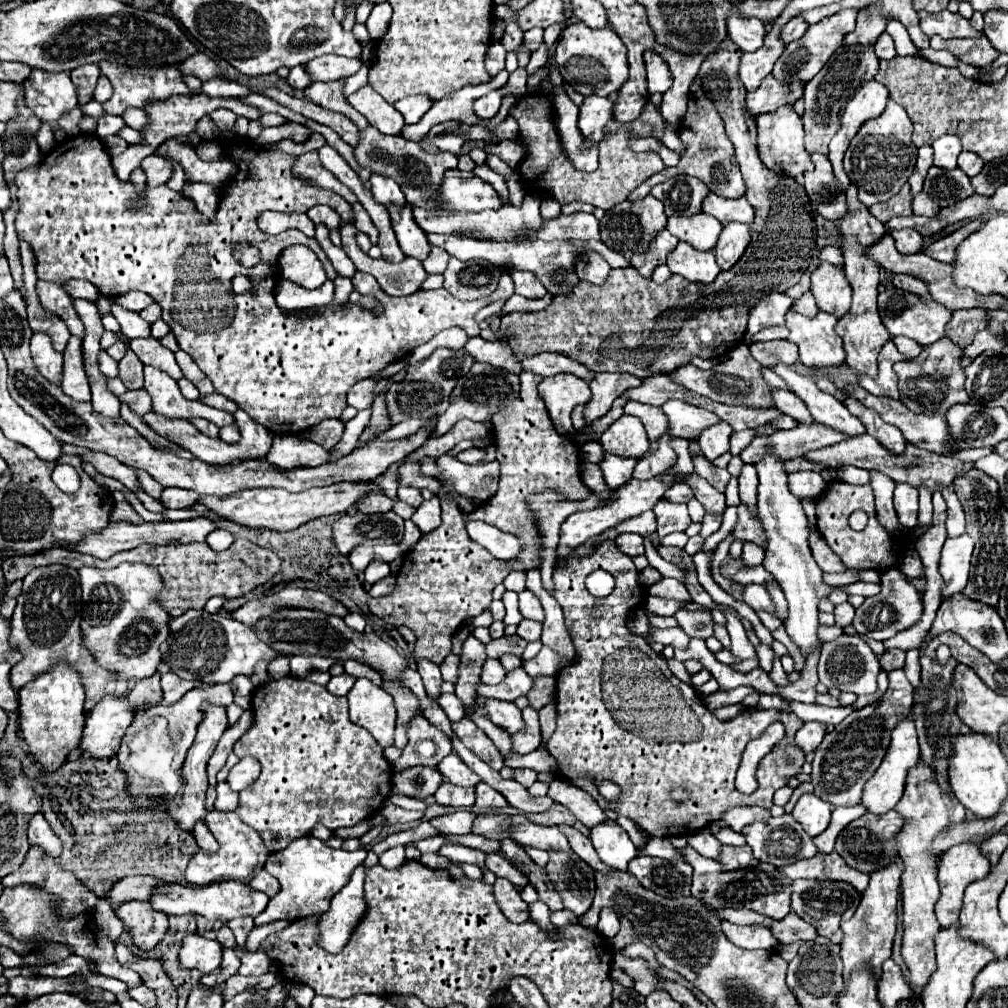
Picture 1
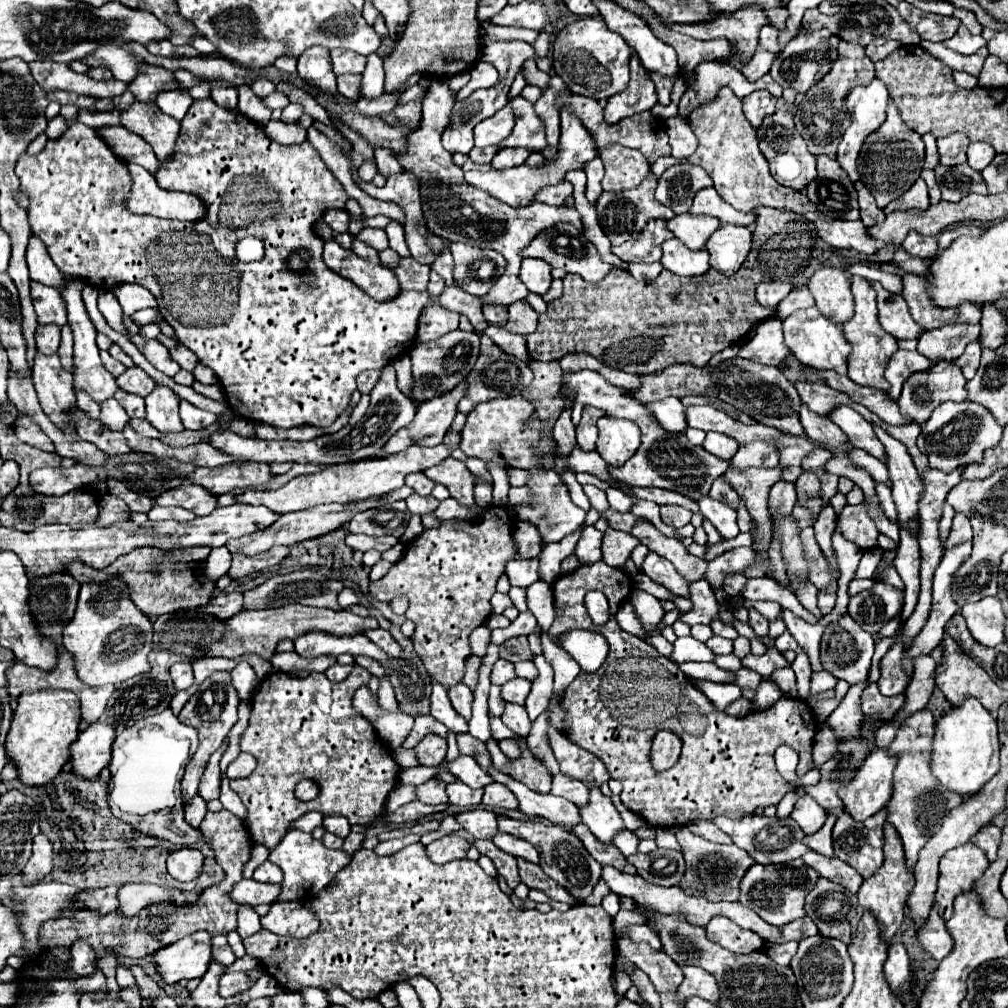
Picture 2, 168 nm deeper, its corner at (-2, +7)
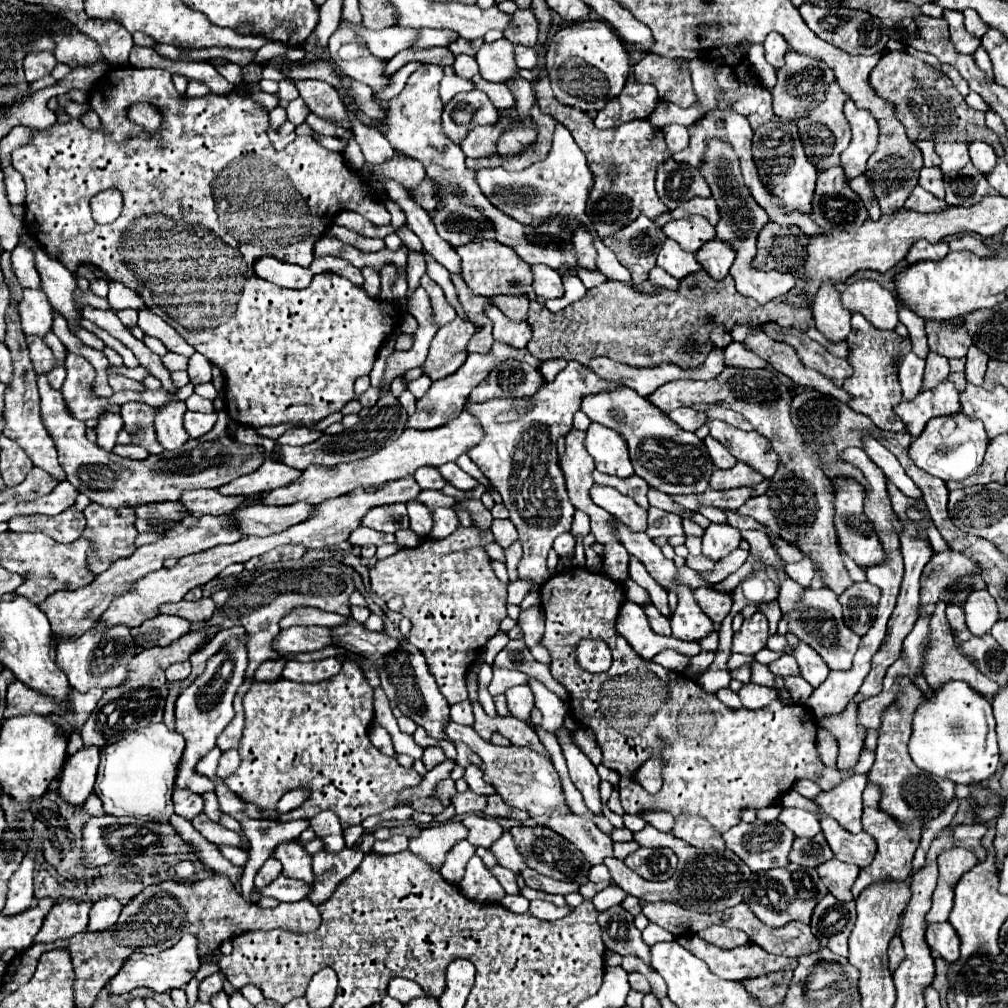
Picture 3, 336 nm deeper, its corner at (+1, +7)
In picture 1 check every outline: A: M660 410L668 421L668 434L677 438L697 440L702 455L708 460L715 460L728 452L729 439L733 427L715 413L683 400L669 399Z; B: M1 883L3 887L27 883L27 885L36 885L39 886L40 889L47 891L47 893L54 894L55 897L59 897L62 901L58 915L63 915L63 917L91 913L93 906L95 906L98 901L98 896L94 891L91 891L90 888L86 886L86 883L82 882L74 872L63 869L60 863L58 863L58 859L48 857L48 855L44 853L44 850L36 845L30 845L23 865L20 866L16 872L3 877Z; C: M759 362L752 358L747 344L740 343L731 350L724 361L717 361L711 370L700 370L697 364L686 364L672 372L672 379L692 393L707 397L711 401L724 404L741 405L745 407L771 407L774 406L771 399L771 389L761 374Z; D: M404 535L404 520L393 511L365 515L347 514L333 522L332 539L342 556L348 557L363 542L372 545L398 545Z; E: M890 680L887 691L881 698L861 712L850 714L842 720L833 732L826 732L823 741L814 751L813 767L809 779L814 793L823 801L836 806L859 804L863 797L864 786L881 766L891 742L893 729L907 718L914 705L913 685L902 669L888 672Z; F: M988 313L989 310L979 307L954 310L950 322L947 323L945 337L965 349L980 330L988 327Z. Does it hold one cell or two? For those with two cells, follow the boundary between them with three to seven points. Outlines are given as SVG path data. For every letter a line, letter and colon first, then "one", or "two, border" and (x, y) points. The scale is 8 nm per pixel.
A: two, border (720, 419), (708, 425), (695, 439)
B: one
C: one
D: one
E: one
F: one

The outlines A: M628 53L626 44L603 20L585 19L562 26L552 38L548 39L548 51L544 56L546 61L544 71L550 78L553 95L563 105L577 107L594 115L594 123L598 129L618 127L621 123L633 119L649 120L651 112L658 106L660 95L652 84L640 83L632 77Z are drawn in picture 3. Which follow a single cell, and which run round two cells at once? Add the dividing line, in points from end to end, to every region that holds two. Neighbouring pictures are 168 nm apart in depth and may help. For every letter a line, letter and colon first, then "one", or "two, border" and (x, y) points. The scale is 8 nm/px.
A: two, border (631, 76), (624, 83), (619, 93), (593, 114)

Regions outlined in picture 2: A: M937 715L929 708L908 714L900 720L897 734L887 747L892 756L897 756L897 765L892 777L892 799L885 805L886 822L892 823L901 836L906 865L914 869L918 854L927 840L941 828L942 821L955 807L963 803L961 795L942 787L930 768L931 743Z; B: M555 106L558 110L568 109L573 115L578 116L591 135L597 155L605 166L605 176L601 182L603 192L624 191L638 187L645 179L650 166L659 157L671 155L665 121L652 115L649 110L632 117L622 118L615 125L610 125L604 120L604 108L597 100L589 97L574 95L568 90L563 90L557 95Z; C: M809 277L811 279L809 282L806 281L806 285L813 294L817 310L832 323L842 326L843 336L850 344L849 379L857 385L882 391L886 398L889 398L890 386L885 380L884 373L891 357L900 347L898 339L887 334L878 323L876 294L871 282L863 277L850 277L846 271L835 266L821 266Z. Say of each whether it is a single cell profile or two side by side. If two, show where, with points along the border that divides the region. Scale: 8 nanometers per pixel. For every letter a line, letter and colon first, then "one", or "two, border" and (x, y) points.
A: one
B: two, border (598, 156), (607, 146), (614, 143), (621, 144), (636, 148), (650, 165)
C: two, border (851, 277), (849, 281), (853, 298), (853, 313), (842, 326)

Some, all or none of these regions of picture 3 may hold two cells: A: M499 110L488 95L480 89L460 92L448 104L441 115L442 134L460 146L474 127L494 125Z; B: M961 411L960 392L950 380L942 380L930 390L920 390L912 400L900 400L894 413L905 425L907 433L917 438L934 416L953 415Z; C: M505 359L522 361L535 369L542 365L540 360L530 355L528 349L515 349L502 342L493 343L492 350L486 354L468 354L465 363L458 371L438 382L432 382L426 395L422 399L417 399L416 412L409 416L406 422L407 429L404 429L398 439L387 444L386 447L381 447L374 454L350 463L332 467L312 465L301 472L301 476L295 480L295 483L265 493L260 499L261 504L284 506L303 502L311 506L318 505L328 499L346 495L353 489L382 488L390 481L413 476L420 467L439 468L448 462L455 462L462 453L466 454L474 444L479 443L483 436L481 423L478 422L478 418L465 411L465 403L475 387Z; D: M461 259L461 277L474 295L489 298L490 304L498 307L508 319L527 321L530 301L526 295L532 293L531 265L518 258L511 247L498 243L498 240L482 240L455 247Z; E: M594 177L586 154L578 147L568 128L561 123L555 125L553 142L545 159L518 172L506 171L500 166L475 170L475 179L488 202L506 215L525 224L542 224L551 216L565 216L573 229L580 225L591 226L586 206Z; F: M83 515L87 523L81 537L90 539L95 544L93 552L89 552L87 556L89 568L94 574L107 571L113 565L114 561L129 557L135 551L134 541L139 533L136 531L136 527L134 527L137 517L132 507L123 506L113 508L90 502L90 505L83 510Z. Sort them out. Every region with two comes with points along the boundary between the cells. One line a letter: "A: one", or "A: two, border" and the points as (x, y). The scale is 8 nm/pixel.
A: one
B: one
C: two, border (464, 410), (452, 420), (434, 428), (426, 430), (407, 428)
D: two, border (525, 296), (520, 294), (497, 294), (488, 297)
E: one
F: one

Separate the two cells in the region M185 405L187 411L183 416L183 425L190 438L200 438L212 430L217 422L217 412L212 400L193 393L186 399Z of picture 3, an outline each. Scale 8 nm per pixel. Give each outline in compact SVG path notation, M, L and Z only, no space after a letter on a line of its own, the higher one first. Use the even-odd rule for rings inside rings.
M193 393L189 399L186 399L185 405L187 410L200 412L200 413L217 413L214 408L214 403L210 399L205 399L197 393Z
M187 410L183 416L183 425L190 438L200 438L212 430L217 422L216 413L200 413Z

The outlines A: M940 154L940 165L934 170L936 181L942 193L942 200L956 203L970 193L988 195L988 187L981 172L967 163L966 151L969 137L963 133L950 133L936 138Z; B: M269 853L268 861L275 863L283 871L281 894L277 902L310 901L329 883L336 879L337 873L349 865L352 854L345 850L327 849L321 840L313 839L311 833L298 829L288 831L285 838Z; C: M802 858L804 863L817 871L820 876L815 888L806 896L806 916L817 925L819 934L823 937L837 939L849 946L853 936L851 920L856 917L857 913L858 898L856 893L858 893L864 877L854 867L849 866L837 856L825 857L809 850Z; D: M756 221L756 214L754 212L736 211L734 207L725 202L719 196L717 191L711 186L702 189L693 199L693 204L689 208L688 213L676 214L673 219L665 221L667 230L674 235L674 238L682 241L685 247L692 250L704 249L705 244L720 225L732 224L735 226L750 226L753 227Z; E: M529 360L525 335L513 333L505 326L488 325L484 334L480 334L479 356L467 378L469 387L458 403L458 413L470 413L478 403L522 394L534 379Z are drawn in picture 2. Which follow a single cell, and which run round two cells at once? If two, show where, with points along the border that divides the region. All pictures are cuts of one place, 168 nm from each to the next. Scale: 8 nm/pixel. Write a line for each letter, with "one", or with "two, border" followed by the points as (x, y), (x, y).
A: two, border (966, 162), (953, 166), (940, 164)
B: one
C: two, border (820, 877), (823, 876), (828, 880), (836, 882), (855, 894)
D: two, border (688, 213), (709, 214), (716, 217), (722, 223)
E: two, border (483, 334), (486, 334), (506, 353), (518, 357), (527, 363)

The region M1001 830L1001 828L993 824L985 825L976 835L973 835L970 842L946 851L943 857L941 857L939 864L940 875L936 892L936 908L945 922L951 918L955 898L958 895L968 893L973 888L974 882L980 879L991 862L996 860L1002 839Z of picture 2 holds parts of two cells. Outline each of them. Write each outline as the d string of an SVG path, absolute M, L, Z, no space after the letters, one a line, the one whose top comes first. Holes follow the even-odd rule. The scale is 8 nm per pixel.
M988 824L982 827L981 830L970 839L970 842L983 851L983 854L985 854L990 864L997 858L997 852L1002 839L1001 830L1002 829L996 827L996 825Z
M972 842L946 851L939 864L940 875L936 892L936 908L945 922L953 913L958 895L968 893L990 863L983 851Z

